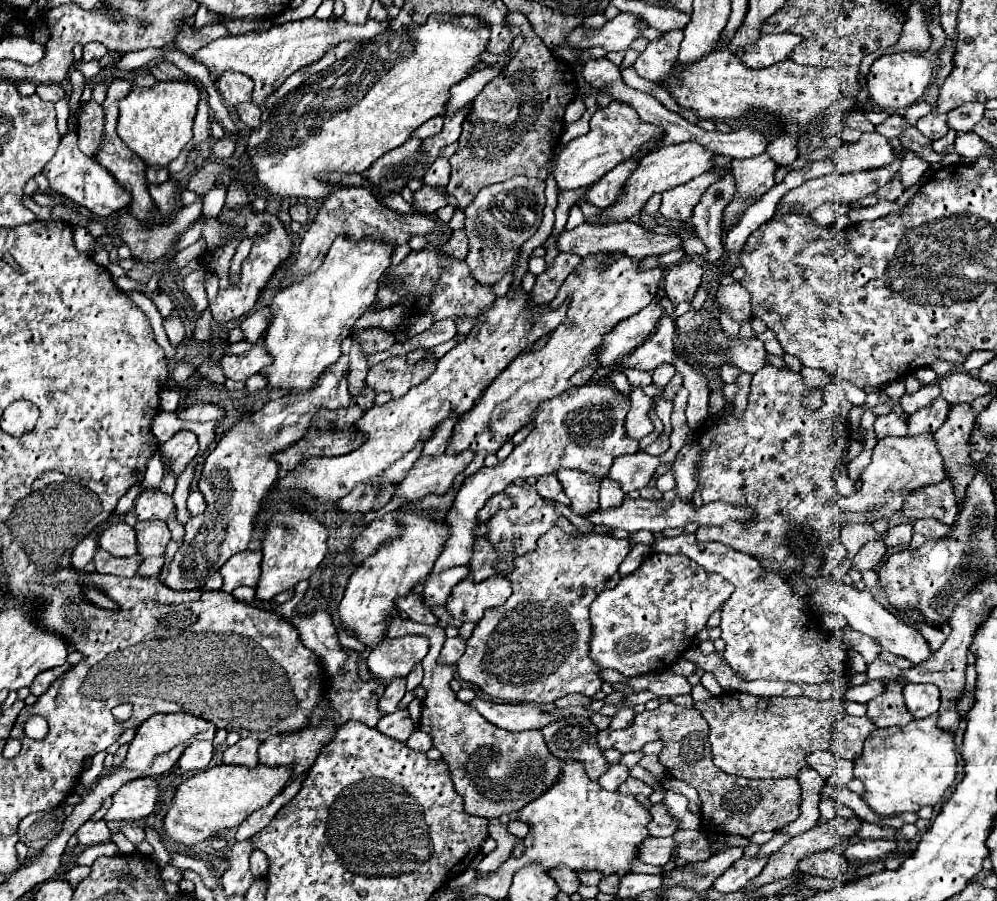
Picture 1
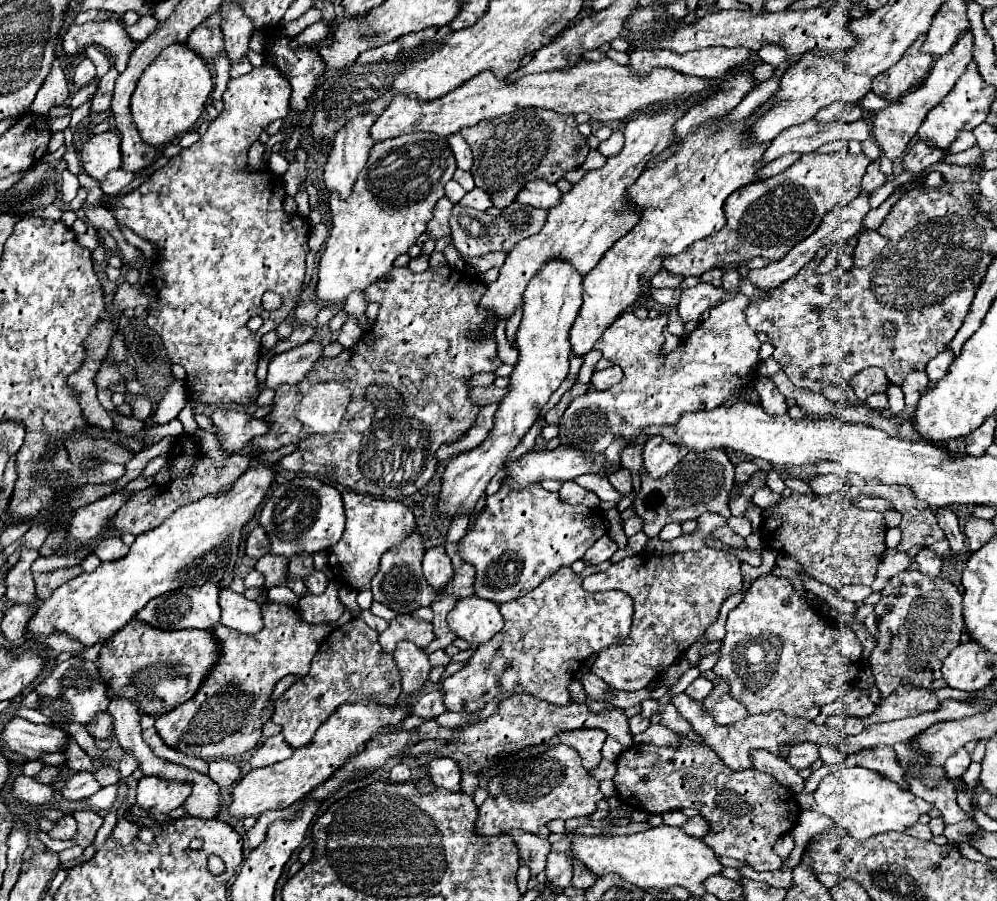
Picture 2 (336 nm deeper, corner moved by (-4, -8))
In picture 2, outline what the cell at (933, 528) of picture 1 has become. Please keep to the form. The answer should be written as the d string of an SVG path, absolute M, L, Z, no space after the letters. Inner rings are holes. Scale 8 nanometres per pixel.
M907 570L893 576L881 590L881 600L865 620L867 632L875 640L869 664L881 696L897 686L941 688L941 660L959 644L965 630L961 618L961 592L949 576L935 580L907 580Z

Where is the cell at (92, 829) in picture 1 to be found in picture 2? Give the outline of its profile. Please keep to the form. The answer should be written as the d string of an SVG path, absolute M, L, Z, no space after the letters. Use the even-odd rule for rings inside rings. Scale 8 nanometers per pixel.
M63 816L55 828L49 832L51 838L57 838L57 840L73 840L77 834L77 822L73 816Z

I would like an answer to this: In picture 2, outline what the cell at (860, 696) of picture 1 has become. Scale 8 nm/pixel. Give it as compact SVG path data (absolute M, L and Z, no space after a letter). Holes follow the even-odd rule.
M961 748L961 750L957 750L957 752L943 764L943 768L945 768L945 774L947 774L949 778L961 778L969 764L971 764L969 752L967 752L965 748Z

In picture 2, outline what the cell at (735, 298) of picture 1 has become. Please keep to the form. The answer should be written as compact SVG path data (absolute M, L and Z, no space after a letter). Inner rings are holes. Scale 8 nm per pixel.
M741 292L719 302L711 308L709 318L685 338L687 342L681 342L679 350L671 354L661 354L667 314L655 320L639 320L633 312L621 314L597 340L595 348L621 366L625 378L605 392L589 390L577 396L559 420L559 440L585 454L603 454L607 462L595 474L609 478L621 470L621 452L631 444L631 438L641 444L649 440L649 434L641 432L643 428L675 426L685 412L717 408L723 398L745 386L749 378L755 378L761 342L745 322L743 310L747 304L749 298Z

